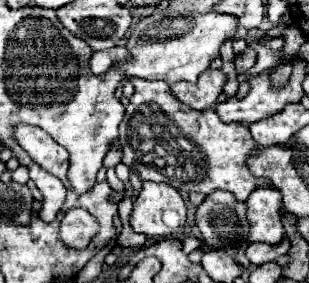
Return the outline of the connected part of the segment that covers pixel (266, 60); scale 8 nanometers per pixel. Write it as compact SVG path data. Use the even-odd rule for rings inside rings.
M254 41L250 42L248 46L257 52L257 62L254 67L252 67L248 72L245 72L244 74L239 74L237 76L237 80L239 83L245 82L250 78L250 76L255 76L256 74L259 74L262 72L262 70L271 68L272 66L275 66L276 64L279 64L281 62L282 58L282 51L274 51L268 47L264 47L262 45L259 45L260 43Z

